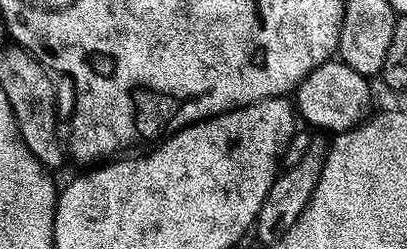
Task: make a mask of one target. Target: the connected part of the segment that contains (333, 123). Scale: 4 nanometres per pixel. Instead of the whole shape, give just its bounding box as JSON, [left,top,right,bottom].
[294,60,372,134]

